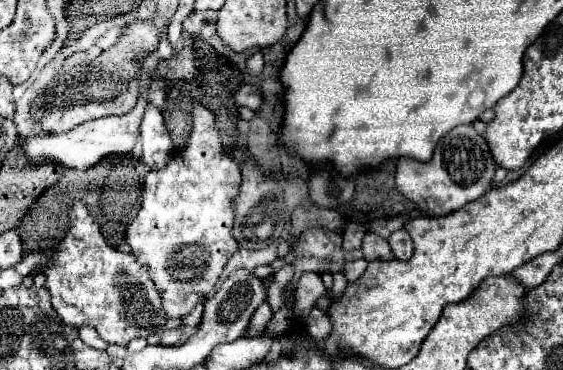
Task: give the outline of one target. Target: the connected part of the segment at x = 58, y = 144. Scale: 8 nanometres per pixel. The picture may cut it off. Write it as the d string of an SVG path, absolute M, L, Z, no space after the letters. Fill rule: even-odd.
M163 33L157 51L145 59L143 69L141 70L141 97L135 105L135 109L131 109L125 115L119 117L101 117L89 123L83 123L67 133L59 133L53 137L27 137L23 143L23 151L33 159L33 161L41 161L41 159L51 159L51 161L61 161L63 167L69 169L89 169L95 163L99 163L103 157L109 155L129 155L137 143L139 137L139 127L141 127L141 119L145 113L147 103L148 85L150 84L151 73L159 59L169 59L172 57L174 48L168 41L167 33Z

